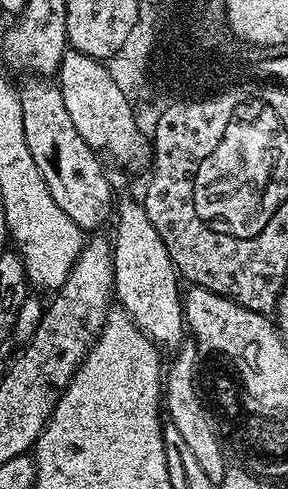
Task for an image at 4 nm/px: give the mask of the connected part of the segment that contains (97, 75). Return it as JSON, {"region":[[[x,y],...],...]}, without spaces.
{"region":[[[72,49],[66,50],[61,68],[57,70],[55,76],[63,93],[63,106],[67,109],[67,114],[71,116],[71,122],[75,129],[79,129],[79,137],[87,141],[87,145],[98,153],[110,155],[117,163],[122,163],[125,167],[141,167],[150,162],[151,147],[147,142],[147,135],[137,128],[137,119],[133,116],[131,101],[123,95],[122,90],[115,85],[108,72],[106,64],[95,57],[87,57],[87,53],[79,53]]]}

